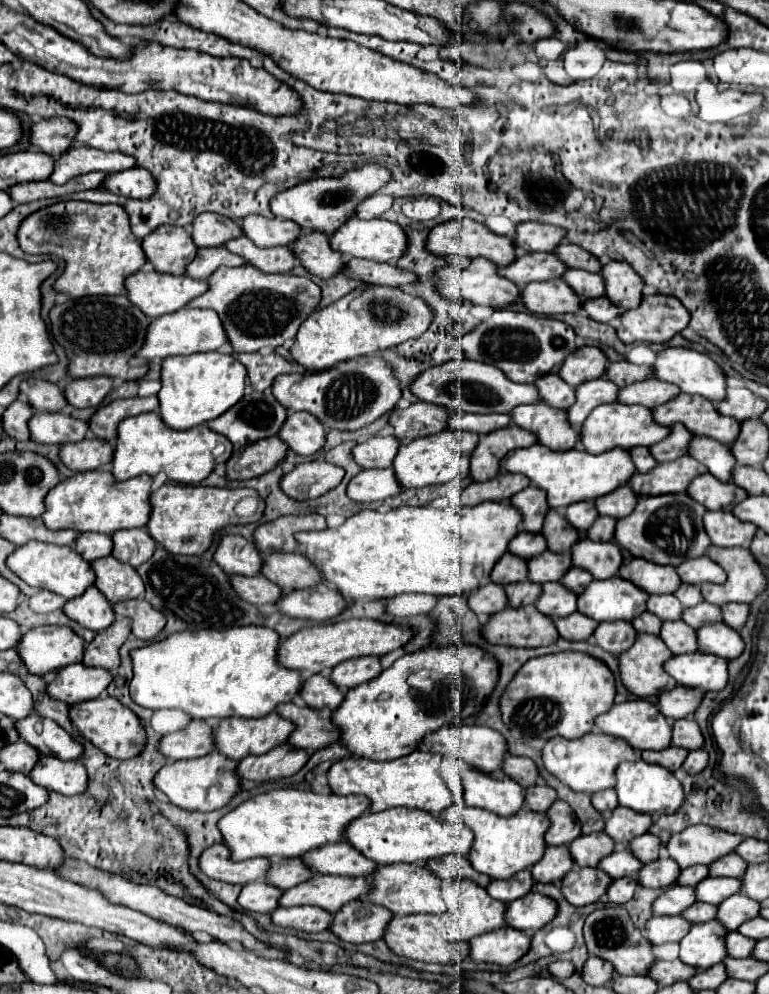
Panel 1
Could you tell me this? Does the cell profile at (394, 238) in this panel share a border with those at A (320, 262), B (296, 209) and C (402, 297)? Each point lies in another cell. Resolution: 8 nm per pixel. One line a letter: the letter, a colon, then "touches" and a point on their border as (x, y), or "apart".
A: touches (335, 249)
B: touches (341, 225)
C: apart

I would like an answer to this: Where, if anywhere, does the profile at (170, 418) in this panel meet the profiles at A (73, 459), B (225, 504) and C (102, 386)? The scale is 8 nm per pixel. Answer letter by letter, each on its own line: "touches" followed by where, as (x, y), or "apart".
A: apart
B: apart
C: apart

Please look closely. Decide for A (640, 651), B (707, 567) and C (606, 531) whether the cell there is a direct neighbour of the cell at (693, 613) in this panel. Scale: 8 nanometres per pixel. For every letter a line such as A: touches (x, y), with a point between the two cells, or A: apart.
A: apart
B: apart
C: apart

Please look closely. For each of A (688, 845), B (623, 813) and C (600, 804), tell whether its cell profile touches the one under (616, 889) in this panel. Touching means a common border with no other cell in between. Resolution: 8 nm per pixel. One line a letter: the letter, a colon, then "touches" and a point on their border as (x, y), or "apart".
A: apart
B: apart
C: apart

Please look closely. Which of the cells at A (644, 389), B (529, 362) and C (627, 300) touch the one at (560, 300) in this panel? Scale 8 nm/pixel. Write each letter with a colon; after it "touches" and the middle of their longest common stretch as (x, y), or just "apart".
A: apart
B: touches (540, 314)
C: apart

